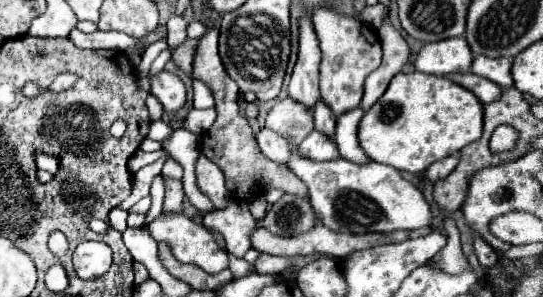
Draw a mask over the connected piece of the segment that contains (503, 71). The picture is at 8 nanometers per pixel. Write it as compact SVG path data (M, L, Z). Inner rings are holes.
M476 56L472 62L472 72L478 76L484 76L498 84L500 88L512 88L512 74L510 74L510 60L498 60L498 58L486 58Z

